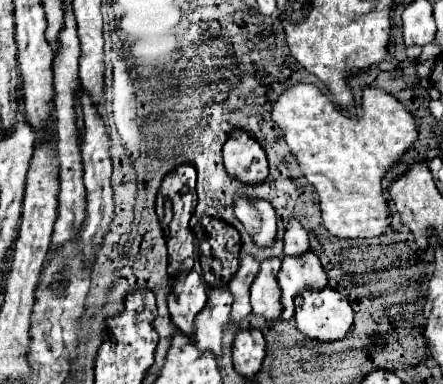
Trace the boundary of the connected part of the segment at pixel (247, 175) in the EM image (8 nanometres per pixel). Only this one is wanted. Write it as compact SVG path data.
M232 131L222 153L224 167L236 181L244 185L258 185L268 177L268 161L262 147L244 131Z

